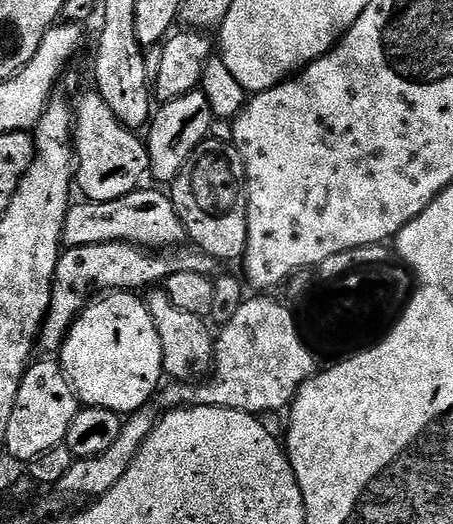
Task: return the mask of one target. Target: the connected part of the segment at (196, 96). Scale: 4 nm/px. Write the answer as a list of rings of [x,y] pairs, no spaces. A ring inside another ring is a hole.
[[[194,91],[173,101],[166,101],[152,114],[151,124],[148,126],[147,146],[149,151],[150,174],[157,177],[176,179],[181,174],[185,160],[199,147],[201,141],[210,136],[209,128],[215,124],[213,108],[204,91]]]

